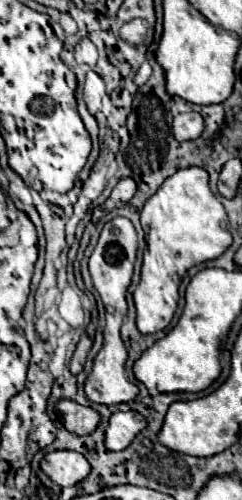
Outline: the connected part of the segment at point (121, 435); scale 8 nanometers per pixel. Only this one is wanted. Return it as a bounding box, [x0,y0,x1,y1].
[105,412,147,450]

